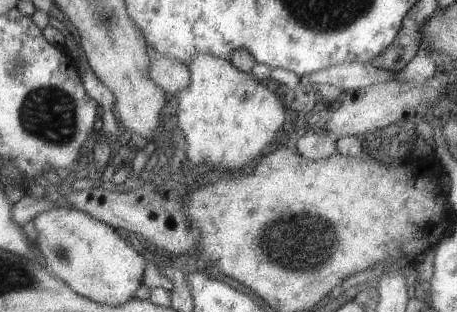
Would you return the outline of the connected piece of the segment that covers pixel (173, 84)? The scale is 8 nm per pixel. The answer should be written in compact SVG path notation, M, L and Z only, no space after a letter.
M163 53L157 54L148 64L148 76L168 97L178 96L178 92L190 84L187 65L174 58L166 58Z

